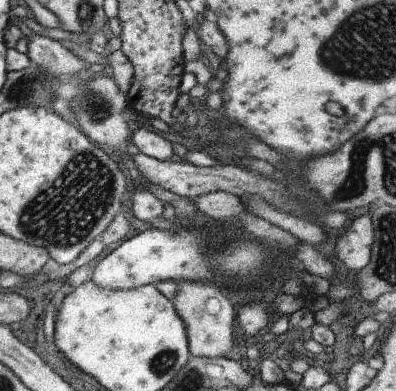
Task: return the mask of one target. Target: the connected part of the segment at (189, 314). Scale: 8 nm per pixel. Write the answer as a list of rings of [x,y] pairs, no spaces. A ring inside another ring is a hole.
[[[209,280],[205,282],[176,282],[176,292],[171,298],[171,306],[176,310],[185,326],[187,350],[191,357],[213,358],[225,356],[233,348],[233,322],[235,305],[232,298],[219,291]]]

